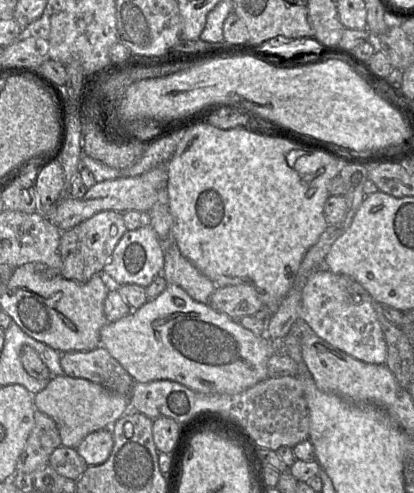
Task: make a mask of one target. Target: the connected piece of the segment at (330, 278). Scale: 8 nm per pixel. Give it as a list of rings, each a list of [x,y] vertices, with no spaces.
[[[325,267],[316,269],[302,288],[300,319],[317,336],[353,358],[365,363],[385,364],[387,345],[376,315],[374,301],[369,292],[354,279],[345,275],[336,275]]]

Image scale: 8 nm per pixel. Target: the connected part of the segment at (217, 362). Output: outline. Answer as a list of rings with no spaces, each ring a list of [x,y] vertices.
[[[168,284],[166,289],[155,299],[148,300],[138,309],[133,309],[127,316],[115,321],[107,322],[100,330],[100,345],[108,350],[110,355],[130,374],[135,383],[148,383],[157,380],[172,380],[191,390],[204,394],[237,394],[258,382],[268,378],[267,363],[269,358],[278,350],[283,350],[283,339],[270,339],[265,335],[257,335],[243,327],[223,312],[219,312],[209,306],[194,300],[188,293],[176,284]]]

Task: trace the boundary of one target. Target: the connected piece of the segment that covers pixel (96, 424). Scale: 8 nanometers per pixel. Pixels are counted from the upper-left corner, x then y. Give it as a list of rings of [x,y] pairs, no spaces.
[[[54,376],[47,386],[33,396],[35,409],[52,418],[58,428],[61,446],[76,449],[90,433],[110,428],[128,412],[129,397],[111,391],[84,378]]]

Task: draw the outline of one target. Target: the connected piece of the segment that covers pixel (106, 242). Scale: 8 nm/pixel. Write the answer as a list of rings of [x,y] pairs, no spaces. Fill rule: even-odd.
[[[112,210],[101,211],[72,229],[78,235],[86,280],[103,271],[115,246],[127,231],[123,214]]]

